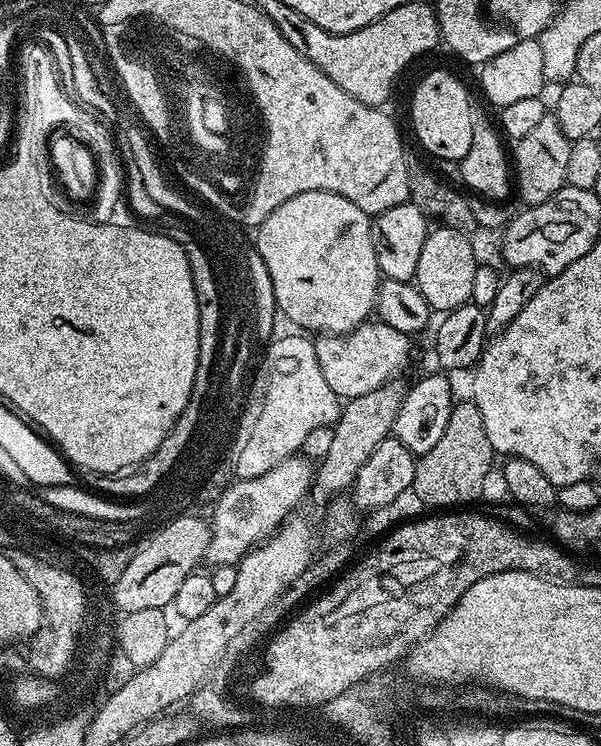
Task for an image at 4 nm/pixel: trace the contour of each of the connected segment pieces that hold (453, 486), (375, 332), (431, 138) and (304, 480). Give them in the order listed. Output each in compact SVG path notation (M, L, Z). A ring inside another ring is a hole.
M471 399L453 403L450 420L446 422L446 430L441 440L434 445L425 456L416 461L416 473L411 487L413 493L424 504L429 504L432 510L456 510L461 506L472 506L476 499L484 492L484 483L488 480L488 471L492 468L494 453L490 446L490 438L486 438L486 426L482 426L482 414L478 406Z
M365 322L343 336L321 335L315 341L318 366L322 366L326 383L336 396L345 401L353 400L400 378L396 376L402 375L412 360L412 340L409 333L394 330L394 326Z
M440 68L426 73L412 92L412 128L416 131L417 142L440 160L460 161L466 150L470 150L473 107L467 86L454 73L443 72Z
M300 454L286 458L286 462L278 462L274 470L258 474L258 478L238 479L238 487L228 492L220 504L219 512L210 522L212 533L206 553L207 563L210 562L212 566L239 564L250 549L267 540L293 510L299 509L296 507L306 500L313 479L313 465Z

